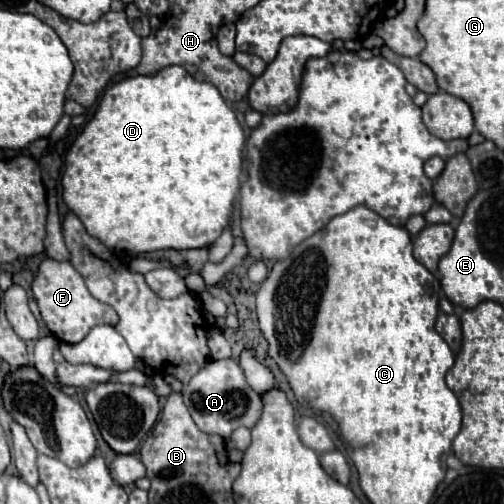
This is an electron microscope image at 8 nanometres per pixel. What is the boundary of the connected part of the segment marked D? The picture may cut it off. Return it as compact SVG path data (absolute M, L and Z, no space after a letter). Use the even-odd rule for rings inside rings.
M170 65L158 71L156 75L136 75L130 79L124 79L120 83L114 83L108 87L98 103L98 109L94 117L84 125L82 133L70 147L64 163L64 175L62 175L62 199L64 203L80 217L86 231L100 239L108 249L116 251L132 251L132 253L150 253L150 251L186 251L186 249L206 249L212 247L214 241L222 235L224 227L230 225L234 199L240 191L240 173L242 173L242 147L244 147L244 131L234 115L234 111L226 105L218 89L206 81L196 81L192 75L186 73L180 65Z

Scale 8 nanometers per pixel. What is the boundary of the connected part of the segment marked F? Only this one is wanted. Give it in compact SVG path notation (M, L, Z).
M48 257L42 259L38 273L32 281L32 293L38 303L44 327L50 333L54 333L56 339L60 339L62 343L82 341L88 335L88 331L96 325L116 325L118 323L116 311L110 305L90 295L84 283L84 277L72 267L70 261L54 261Z

